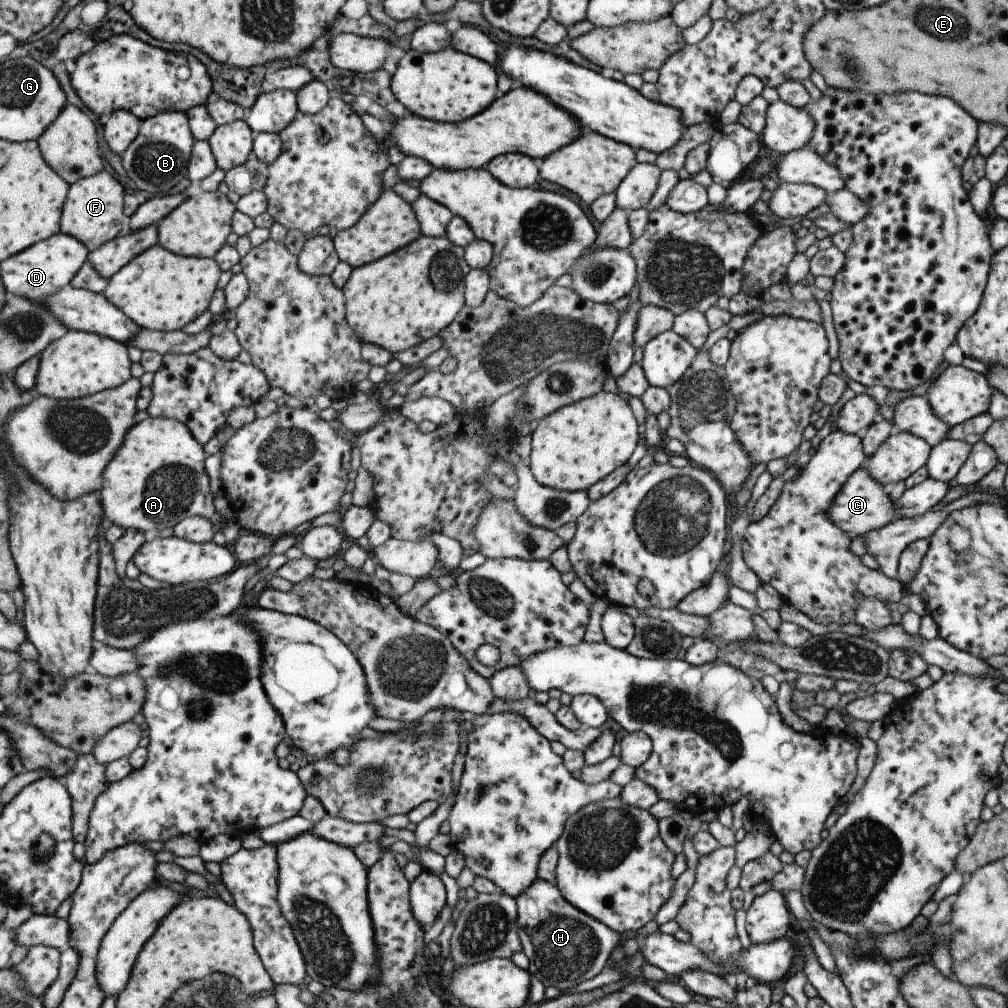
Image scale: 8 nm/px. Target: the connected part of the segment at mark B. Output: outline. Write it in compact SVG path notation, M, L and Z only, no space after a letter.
M165 110L140 120L137 136L120 154L124 174L135 184L137 190L144 190L153 196L163 196L186 177L194 140L184 112Z

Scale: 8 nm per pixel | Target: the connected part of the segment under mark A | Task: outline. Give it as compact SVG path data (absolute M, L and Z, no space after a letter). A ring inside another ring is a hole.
M147 417L135 423L100 474L97 496L103 519L148 536L194 516L207 518L217 530L220 519L211 504L209 478L203 469L206 456L189 429L178 420Z

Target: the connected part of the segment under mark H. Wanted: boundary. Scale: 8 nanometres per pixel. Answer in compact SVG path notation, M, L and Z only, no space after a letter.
M536 878L514 901L521 951L528 958L526 971L544 987L557 988L560 994L599 973L618 944L614 930L571 906L554 884L543 879Z

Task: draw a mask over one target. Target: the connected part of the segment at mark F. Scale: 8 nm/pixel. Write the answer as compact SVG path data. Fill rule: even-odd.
M109 169L69 185L60 216L60 232L76 238L88 252L113 240L125 231L124 194L121 184Z

